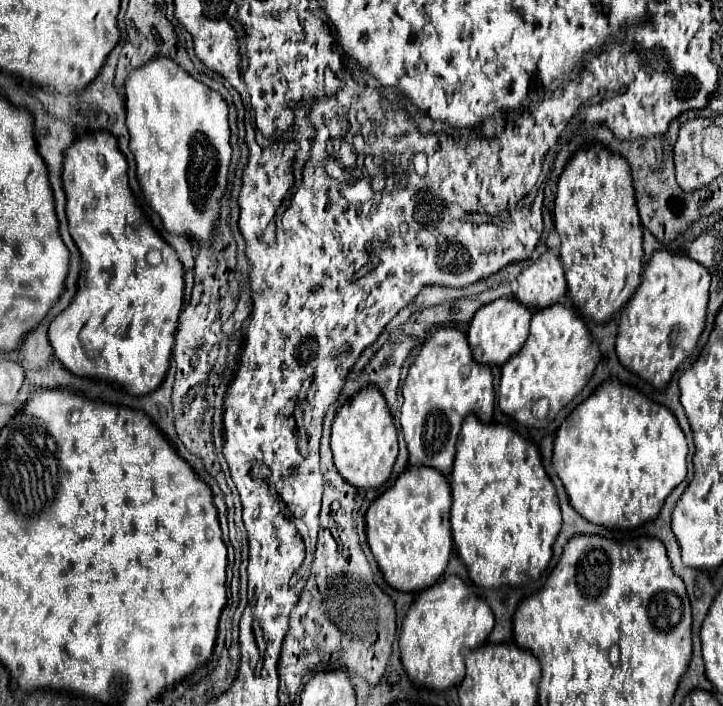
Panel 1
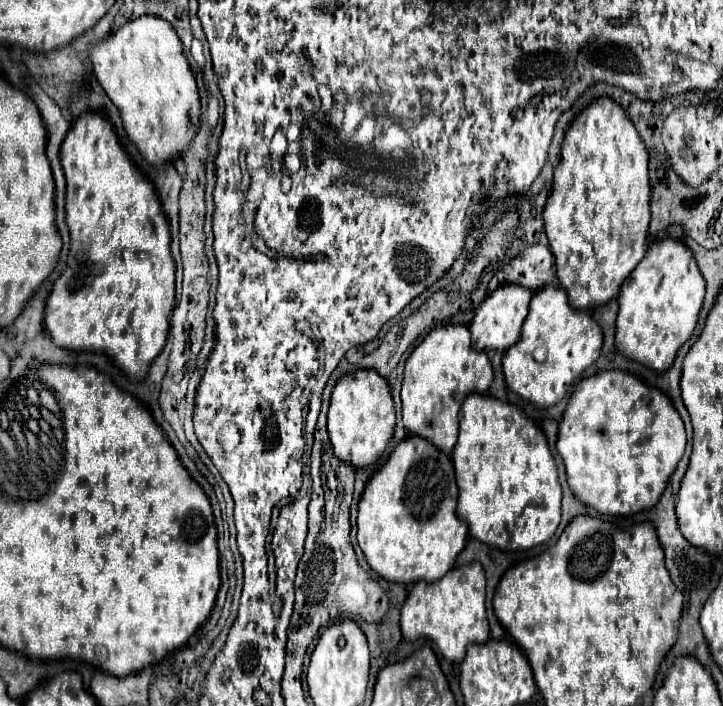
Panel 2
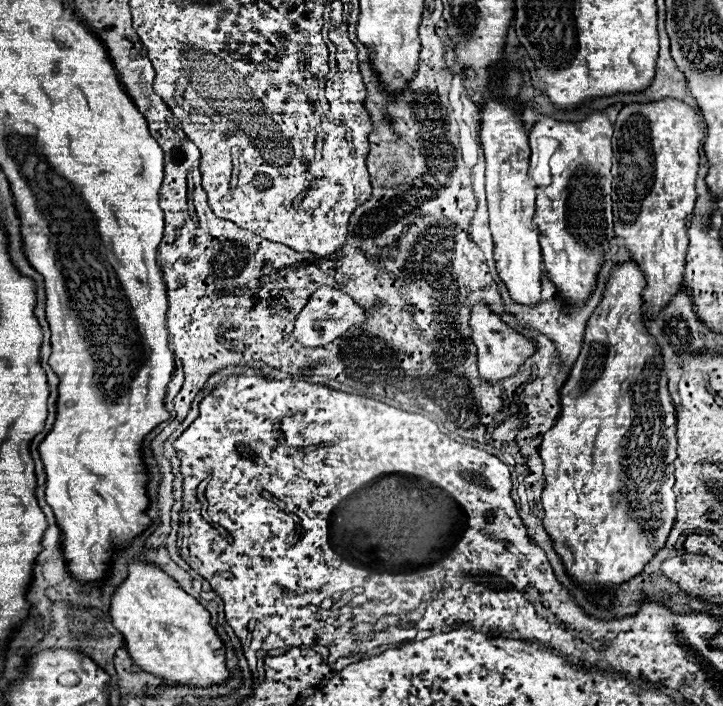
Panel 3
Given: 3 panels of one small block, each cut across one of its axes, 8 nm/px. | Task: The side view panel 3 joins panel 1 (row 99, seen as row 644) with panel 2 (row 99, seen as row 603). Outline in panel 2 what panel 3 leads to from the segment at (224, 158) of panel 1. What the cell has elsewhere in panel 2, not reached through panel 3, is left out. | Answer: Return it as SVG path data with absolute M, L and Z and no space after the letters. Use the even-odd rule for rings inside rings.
M140 16L138 20L126 22L108 38L90 46L90 62L96 80L122 112L128 138L150 164L164 164L188 148L200 126L200 98L188 60L182 54L182 42L166 20L158 20L158 16Z

